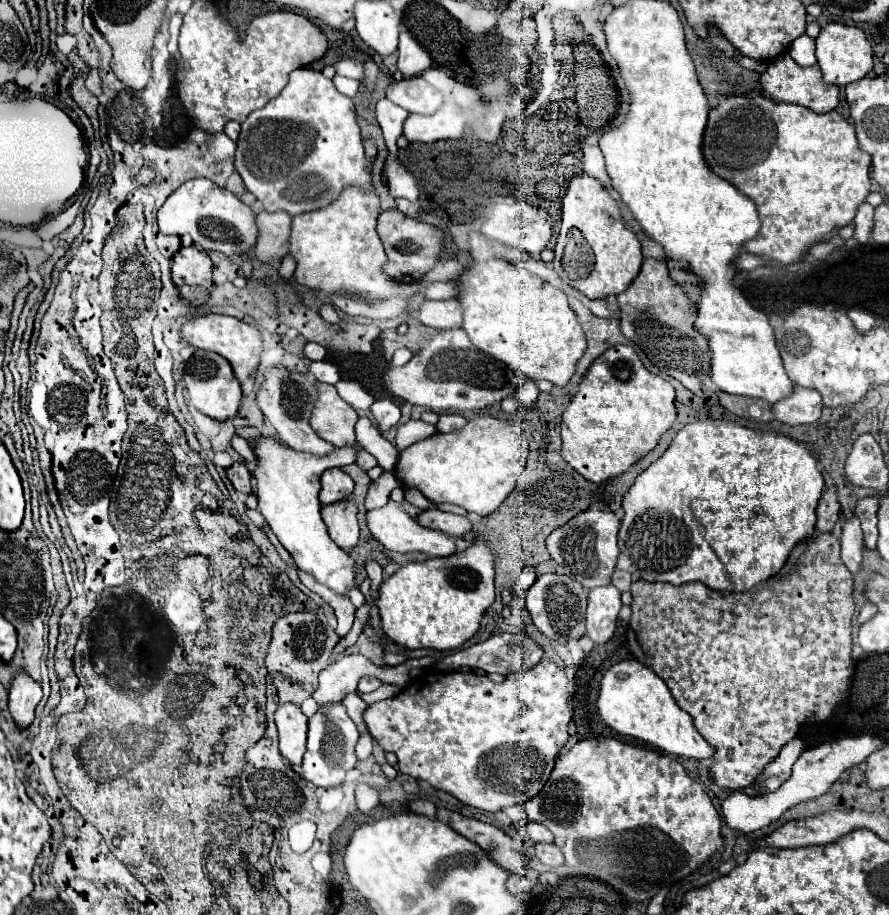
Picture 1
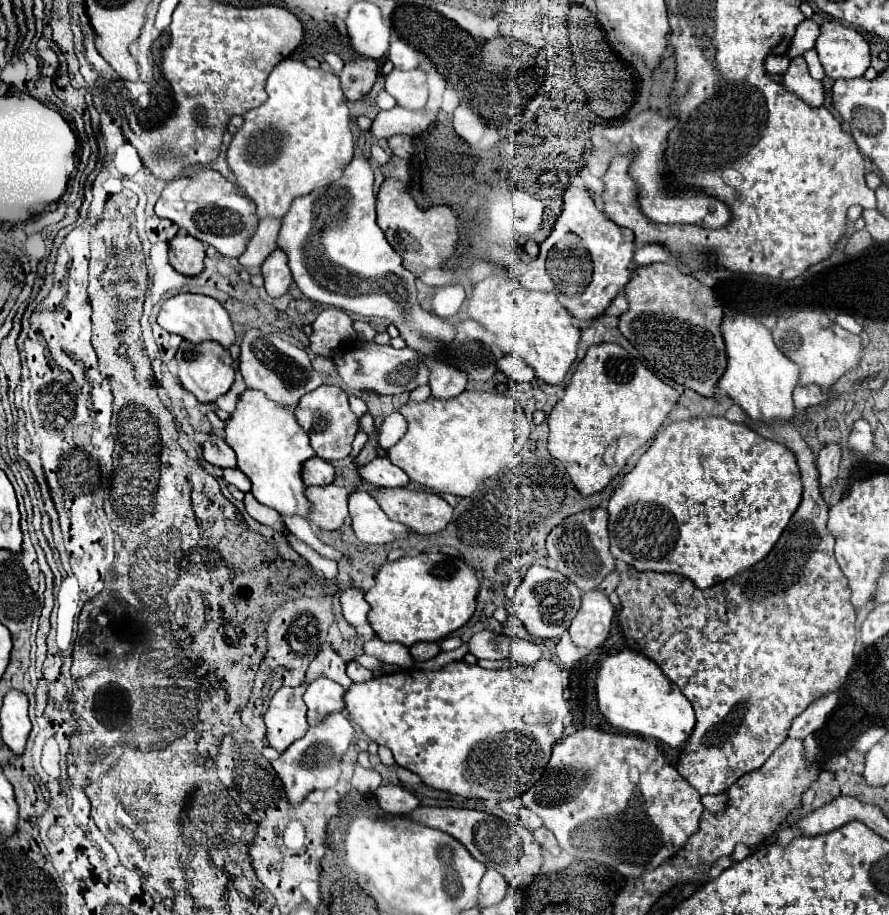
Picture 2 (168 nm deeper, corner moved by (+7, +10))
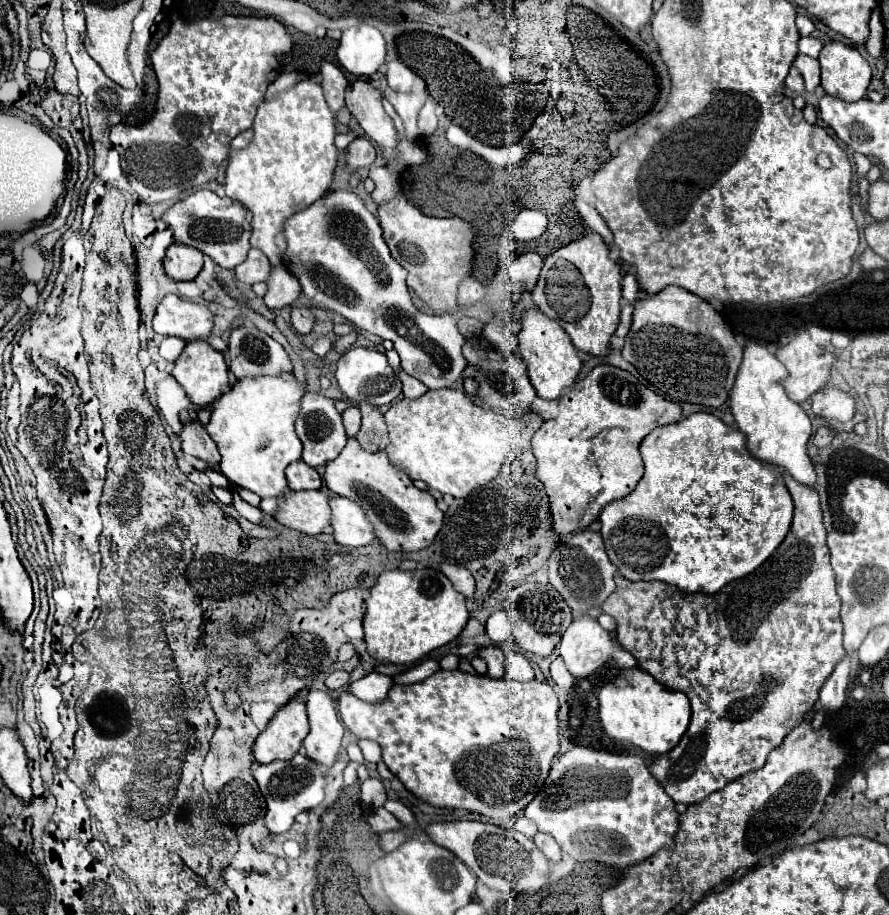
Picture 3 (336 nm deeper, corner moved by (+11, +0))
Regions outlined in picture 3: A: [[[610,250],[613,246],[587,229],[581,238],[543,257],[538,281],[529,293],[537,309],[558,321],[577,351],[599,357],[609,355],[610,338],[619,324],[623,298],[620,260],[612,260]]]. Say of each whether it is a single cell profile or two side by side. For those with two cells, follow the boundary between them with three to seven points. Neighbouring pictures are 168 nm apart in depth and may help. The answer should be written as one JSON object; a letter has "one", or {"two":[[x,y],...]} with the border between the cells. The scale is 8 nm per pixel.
{"A":"one"}

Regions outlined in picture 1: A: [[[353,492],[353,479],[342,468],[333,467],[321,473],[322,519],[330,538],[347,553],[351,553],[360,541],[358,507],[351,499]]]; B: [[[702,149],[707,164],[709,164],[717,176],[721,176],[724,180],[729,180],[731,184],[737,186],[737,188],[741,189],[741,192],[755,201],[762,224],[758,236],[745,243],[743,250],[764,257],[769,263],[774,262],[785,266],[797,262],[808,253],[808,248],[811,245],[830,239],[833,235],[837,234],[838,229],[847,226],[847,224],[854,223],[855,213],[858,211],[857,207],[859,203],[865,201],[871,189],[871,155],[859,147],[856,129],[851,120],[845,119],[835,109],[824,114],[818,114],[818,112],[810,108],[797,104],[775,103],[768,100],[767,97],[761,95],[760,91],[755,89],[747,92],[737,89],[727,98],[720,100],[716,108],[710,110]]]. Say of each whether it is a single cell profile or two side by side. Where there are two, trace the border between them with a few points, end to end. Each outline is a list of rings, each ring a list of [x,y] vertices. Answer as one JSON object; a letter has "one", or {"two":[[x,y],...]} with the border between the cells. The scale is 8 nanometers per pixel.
{"A":{"two":[[350,498],[347,496],[344,499],[322,506]]},"B":"one"}

